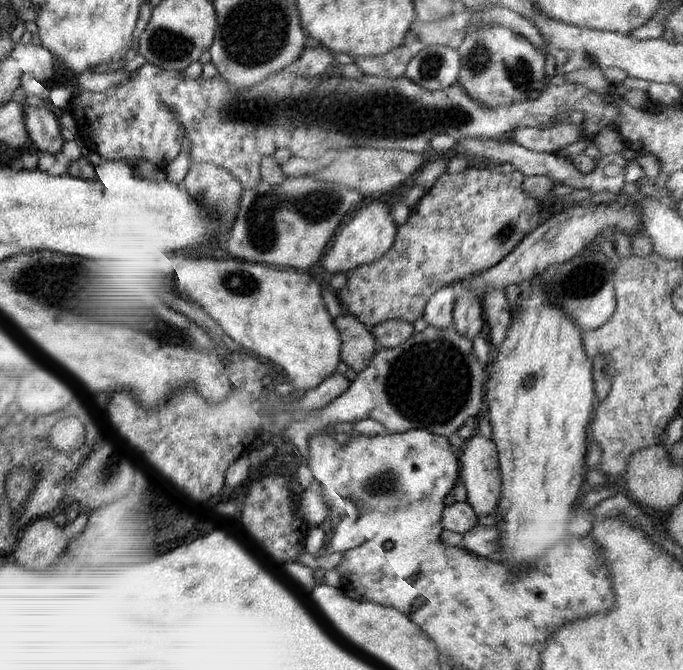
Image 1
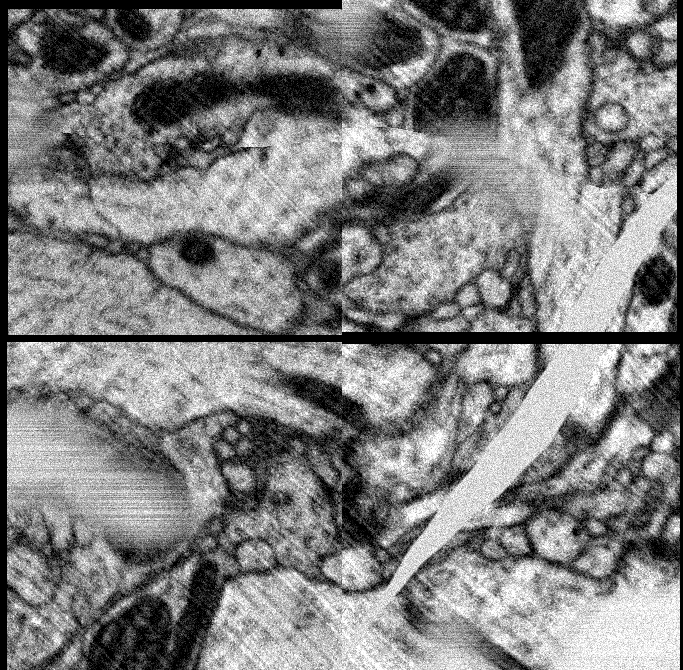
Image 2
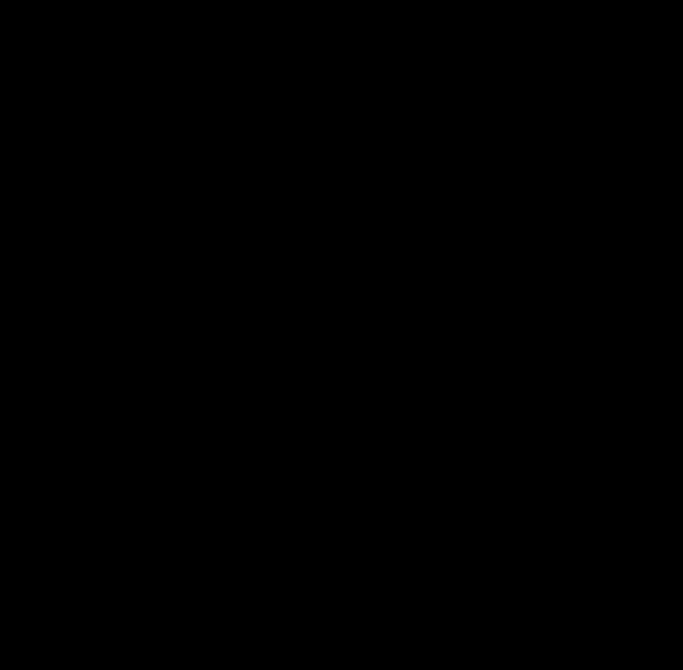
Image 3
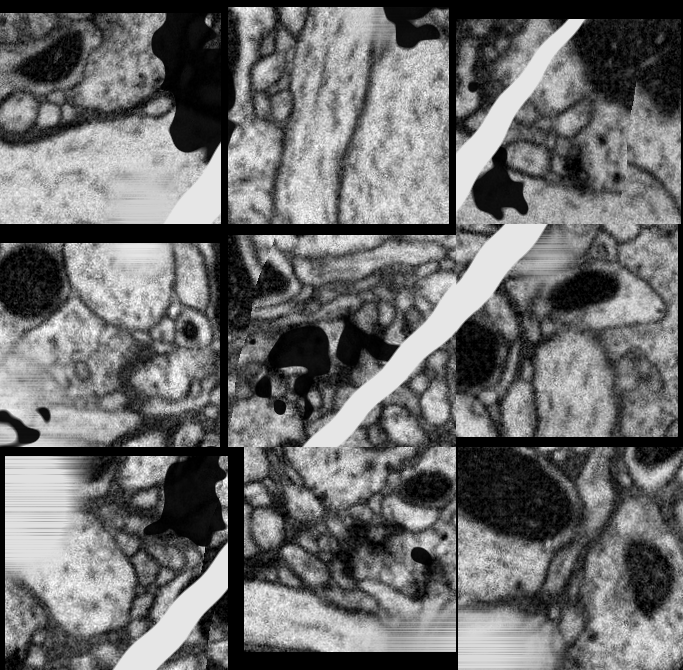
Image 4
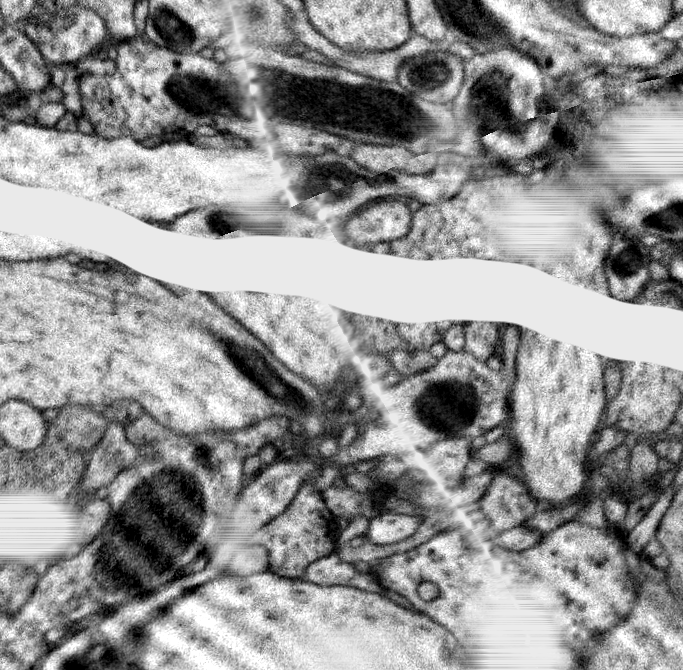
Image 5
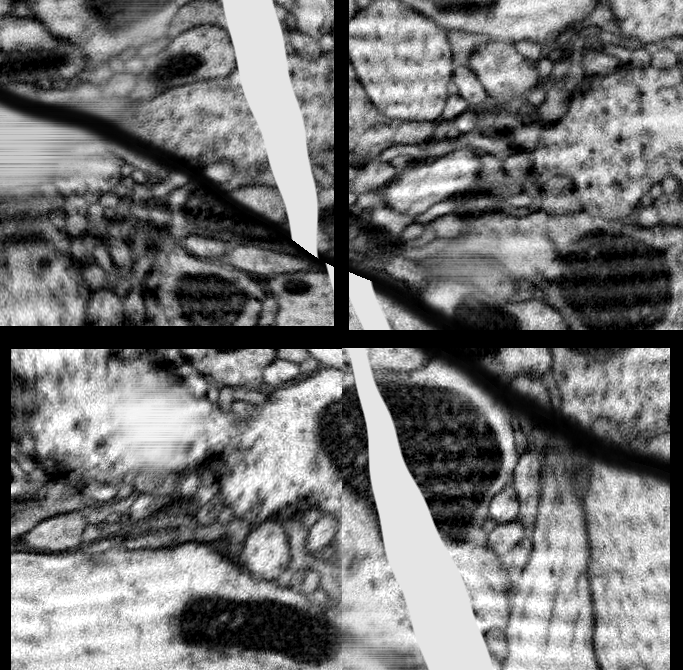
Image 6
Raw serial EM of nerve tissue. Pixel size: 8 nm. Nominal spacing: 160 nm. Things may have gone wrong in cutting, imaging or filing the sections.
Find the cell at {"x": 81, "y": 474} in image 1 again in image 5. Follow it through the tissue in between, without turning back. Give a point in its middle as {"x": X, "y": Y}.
{"x": 93, "y": 518}

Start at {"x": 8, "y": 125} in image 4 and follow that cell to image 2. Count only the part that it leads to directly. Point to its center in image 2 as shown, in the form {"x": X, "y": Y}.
{"x": 30, "y": 574}

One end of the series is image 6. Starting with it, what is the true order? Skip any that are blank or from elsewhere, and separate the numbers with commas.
6, 4, 1, 5, 2

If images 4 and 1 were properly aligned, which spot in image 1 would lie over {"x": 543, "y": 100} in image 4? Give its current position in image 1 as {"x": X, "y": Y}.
{"x": 301, "y": 524}

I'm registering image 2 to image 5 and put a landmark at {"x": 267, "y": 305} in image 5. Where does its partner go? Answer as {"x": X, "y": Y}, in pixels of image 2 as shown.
{"x": 238, "y": 290}

